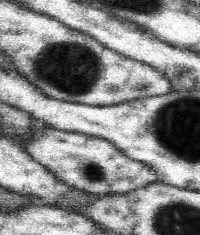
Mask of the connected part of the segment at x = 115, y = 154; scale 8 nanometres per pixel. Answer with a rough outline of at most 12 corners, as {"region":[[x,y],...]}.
{"region":[[49,128],[20,146],[74,189],[160,182],[103,137]]}

